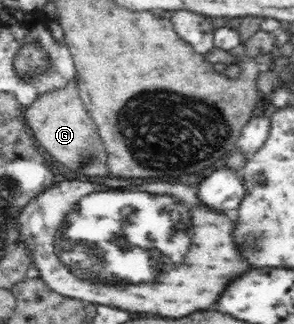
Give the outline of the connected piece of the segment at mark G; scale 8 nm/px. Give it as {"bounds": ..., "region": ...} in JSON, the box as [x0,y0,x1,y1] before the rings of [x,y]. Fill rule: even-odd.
{"bounds":[24,81,108,175],"region":[[[77,81],[70,82],[64,88],[49,91],[38,97],[33,105],[24,109],[24,119],[31,127],[35,139],[56,161],[64,163],[72,171],[84,175],[108,175],[106,157],[100,149],[98,129],[92,123],[90,113],[86,113],[84,101],[79,95]]]}

